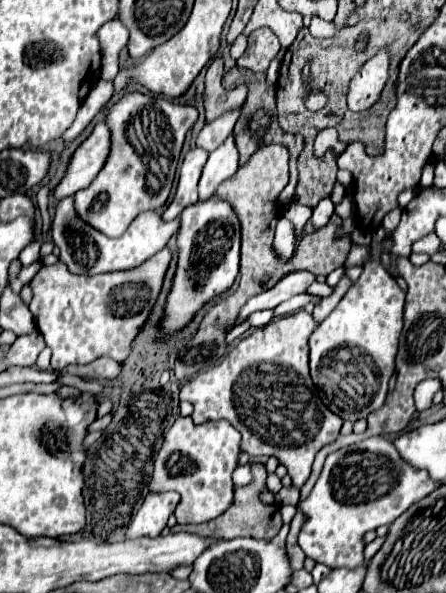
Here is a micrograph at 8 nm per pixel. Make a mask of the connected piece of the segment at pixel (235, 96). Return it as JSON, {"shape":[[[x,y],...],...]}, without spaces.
{"shape":[[[216,57],[208,71],[206,71],[206,121],[216,119],[218,115],[222,115],[228,109],[238,109],[242,107],[248,87],[246,85],[238,85],[232,91],[226,91],[220,85],[220,79],[224,75],[224,59]]]}

